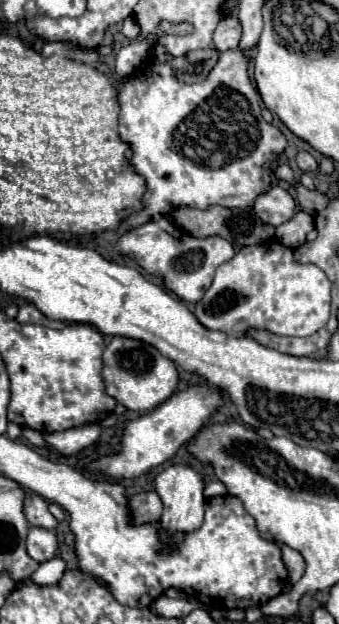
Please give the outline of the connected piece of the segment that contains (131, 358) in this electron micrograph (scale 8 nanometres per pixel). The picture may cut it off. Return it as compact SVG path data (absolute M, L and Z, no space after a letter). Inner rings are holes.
M113 336L103 352L103 378L107 386L107 394L111 394L119 404L129 410L147 412L159 404L163 404L177 388L177 368L175 364L161 356L161 352L149 344L123 336Z

